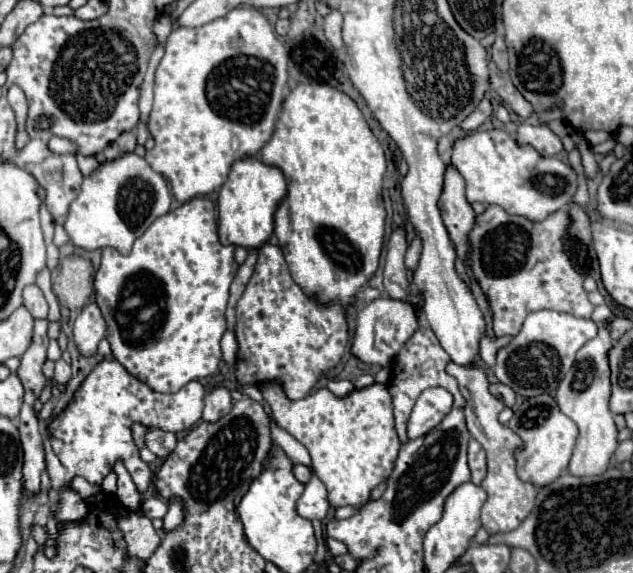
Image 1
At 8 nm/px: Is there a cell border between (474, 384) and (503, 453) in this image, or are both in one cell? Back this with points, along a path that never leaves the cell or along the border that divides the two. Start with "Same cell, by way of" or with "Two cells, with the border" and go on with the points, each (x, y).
Same cell, by way of (484, 416)

